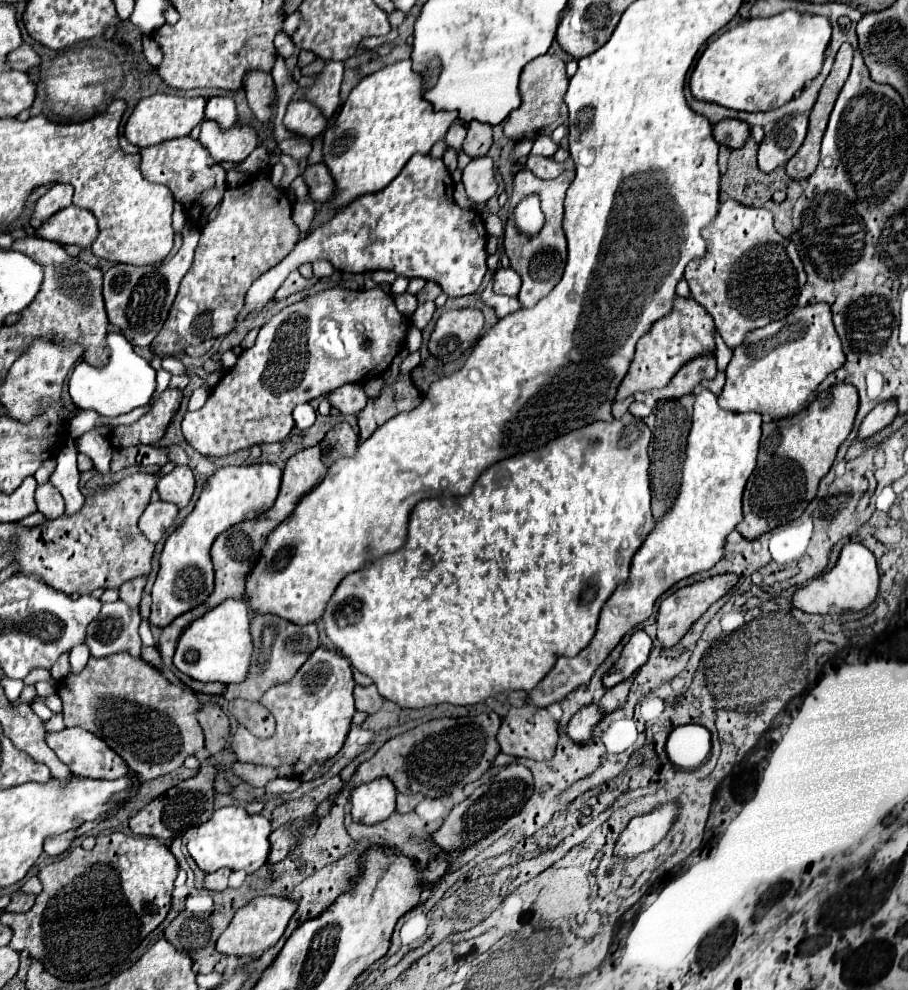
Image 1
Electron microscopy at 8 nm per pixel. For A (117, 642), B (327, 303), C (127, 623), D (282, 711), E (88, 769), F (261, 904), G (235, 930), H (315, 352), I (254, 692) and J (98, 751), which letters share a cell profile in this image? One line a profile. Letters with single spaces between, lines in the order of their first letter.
A C
B H
D
E J
F G
I

